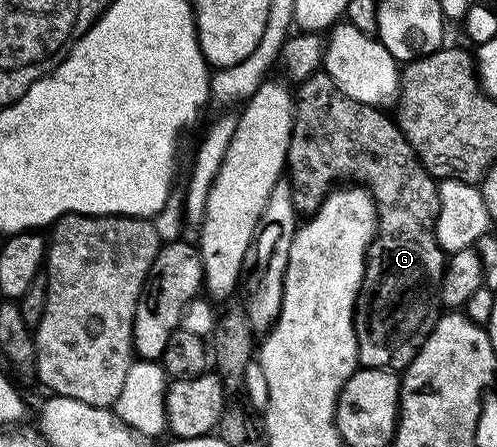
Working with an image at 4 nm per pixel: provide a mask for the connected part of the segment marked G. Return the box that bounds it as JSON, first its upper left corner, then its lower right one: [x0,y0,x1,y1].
[285,71,447,370]

